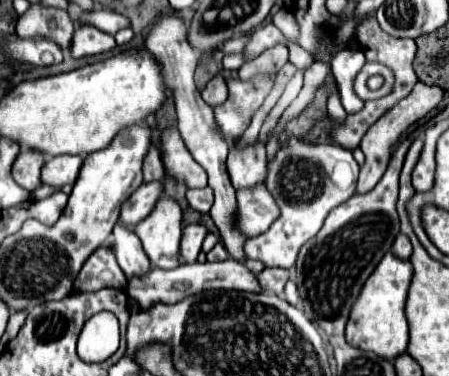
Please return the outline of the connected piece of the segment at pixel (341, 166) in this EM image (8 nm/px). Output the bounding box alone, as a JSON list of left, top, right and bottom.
[244,133,358,269]

